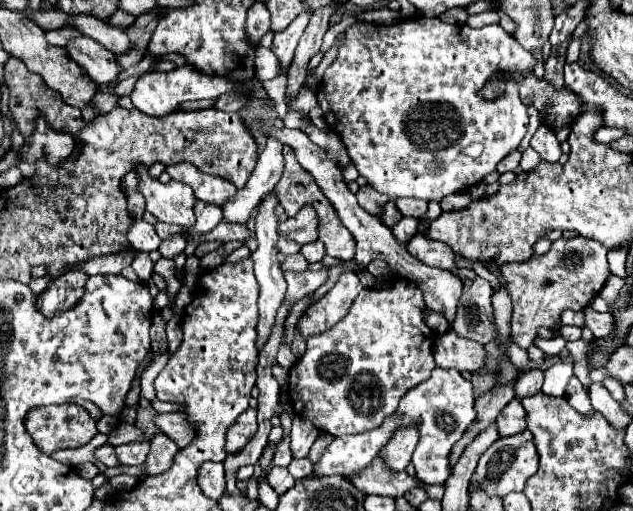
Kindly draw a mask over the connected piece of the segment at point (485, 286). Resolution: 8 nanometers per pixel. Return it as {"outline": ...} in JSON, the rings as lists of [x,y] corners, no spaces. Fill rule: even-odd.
{"outline":[[[476,277],[474,285],[464,289],[460,313],[456,315],[452,329],[482,345],[496,339],[496,329],[492,325],[492,287],[486,279]]]}

